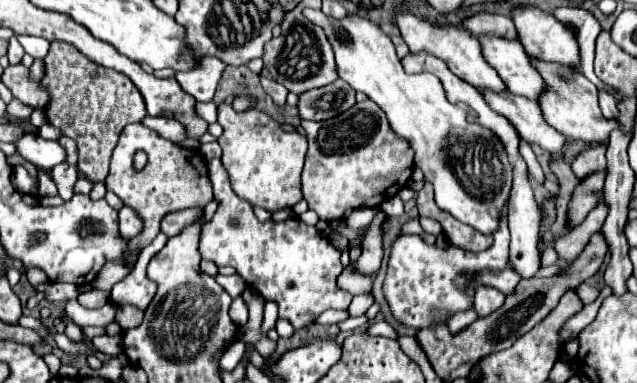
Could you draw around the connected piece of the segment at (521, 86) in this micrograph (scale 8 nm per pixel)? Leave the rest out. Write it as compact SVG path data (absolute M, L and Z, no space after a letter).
M483 34L479 36L479 44L483 58L493 68L497 68L497 74L501 76L511 94L521 94L525 98L537 100L537 96L545 88L545 82L529 62L527 52L517 40L505 40L495 34Z

